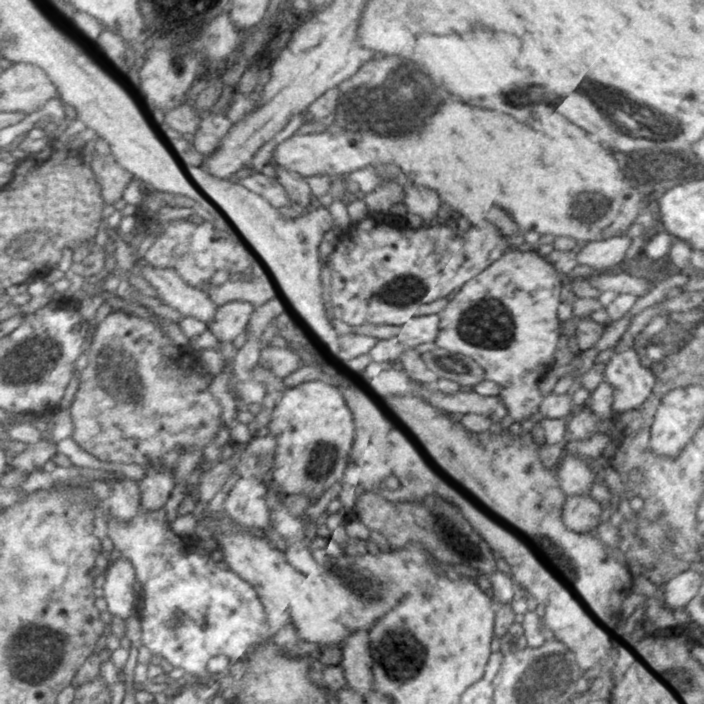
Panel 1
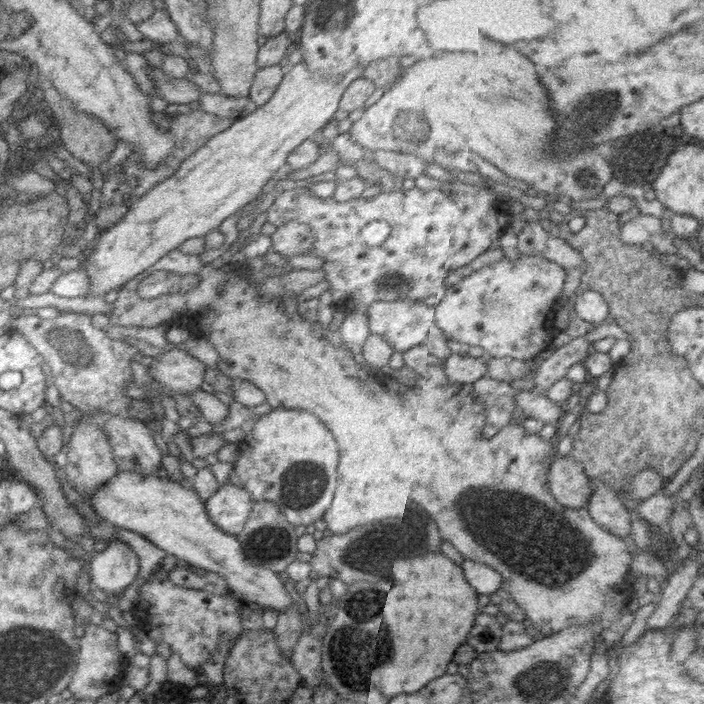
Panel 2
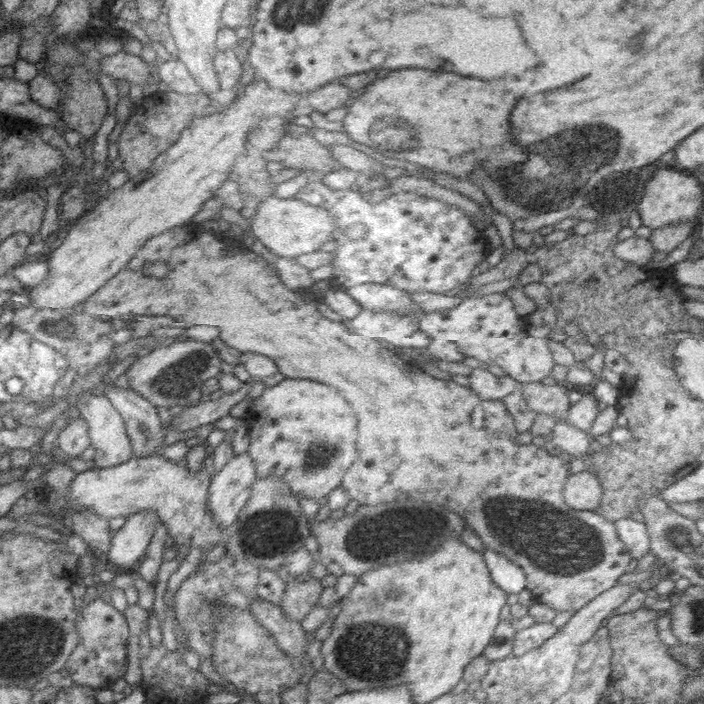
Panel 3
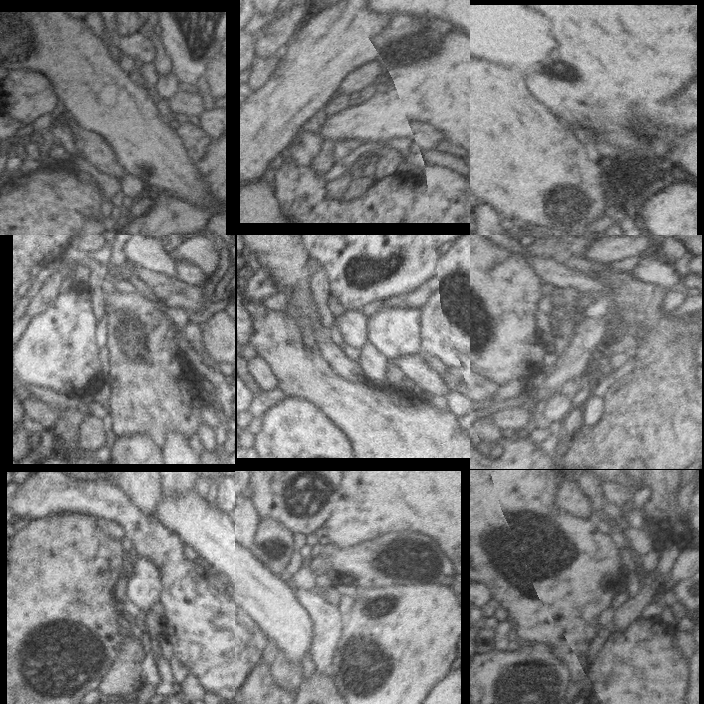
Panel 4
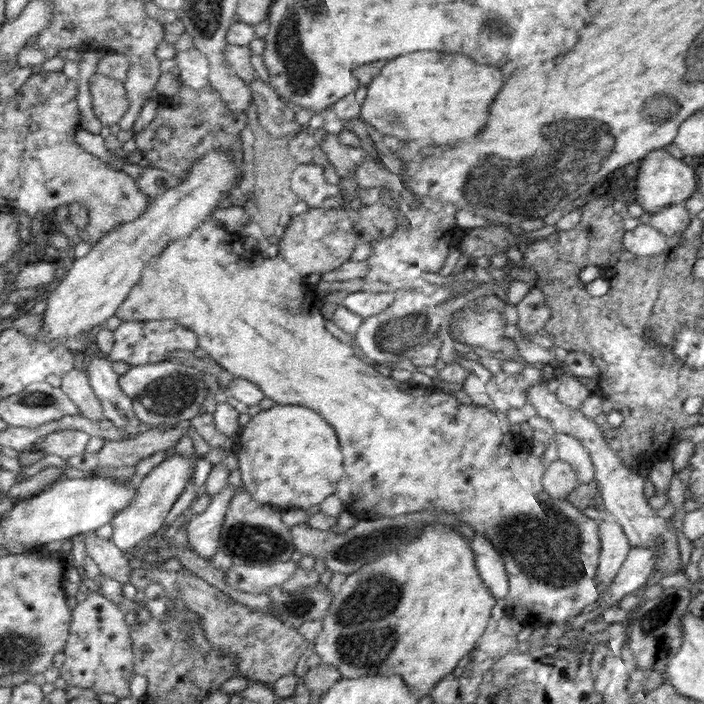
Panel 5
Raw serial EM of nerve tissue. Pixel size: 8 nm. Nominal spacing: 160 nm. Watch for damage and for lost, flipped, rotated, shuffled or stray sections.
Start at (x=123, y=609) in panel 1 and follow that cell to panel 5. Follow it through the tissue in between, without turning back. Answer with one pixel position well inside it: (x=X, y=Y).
(x=146, y=513)

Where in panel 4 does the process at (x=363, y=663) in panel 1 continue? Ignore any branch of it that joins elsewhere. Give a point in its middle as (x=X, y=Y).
(x=328, y=622)

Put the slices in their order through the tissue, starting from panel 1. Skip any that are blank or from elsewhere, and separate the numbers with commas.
1, 4, 2, 3, 5

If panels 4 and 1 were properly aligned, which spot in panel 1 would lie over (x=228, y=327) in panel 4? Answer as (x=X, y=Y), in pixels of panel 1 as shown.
(x=220, y=318)

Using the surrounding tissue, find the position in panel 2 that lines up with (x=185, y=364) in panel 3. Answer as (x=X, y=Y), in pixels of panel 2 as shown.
(x=169, y=384)

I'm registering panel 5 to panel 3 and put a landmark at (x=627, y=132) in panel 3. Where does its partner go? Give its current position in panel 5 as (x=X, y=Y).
(x=627, y=121)

